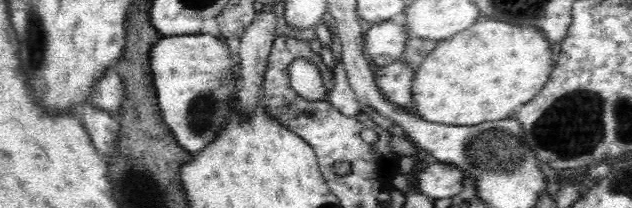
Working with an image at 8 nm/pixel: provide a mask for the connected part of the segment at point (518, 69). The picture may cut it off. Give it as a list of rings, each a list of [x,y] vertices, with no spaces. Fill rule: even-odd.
[[[482,18],[468,29],[442,40],[424,58],[412,81],[412,101],[422,119],[444,125],[478,125],[506,119],[510,113],[534,99],[546,85],[554,61],[546,34],[532,26],[517,26],[496,18]]]

